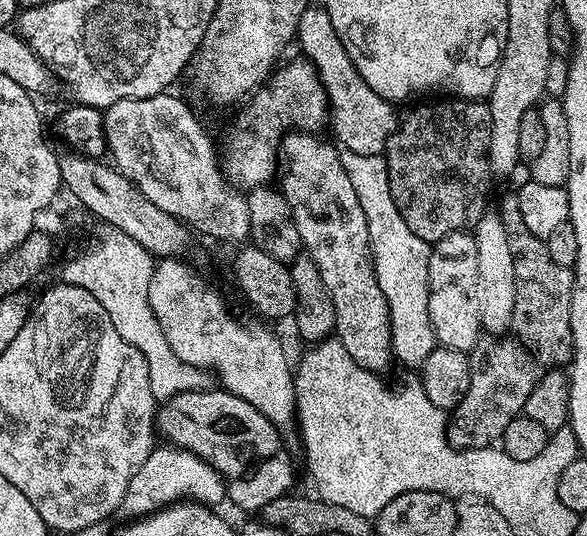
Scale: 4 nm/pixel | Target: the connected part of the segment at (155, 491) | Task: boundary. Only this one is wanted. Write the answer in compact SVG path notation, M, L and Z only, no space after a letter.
M164 443L153 450L138 471L134 471L134 479L130 479L130 487L126 487L118 513L124 519L149 517L159 509L175 505L177 501L197 501L200 505L220 507L220 504L225 504L227 496L228 486L224 484L224 477L214 471L206 459Z

